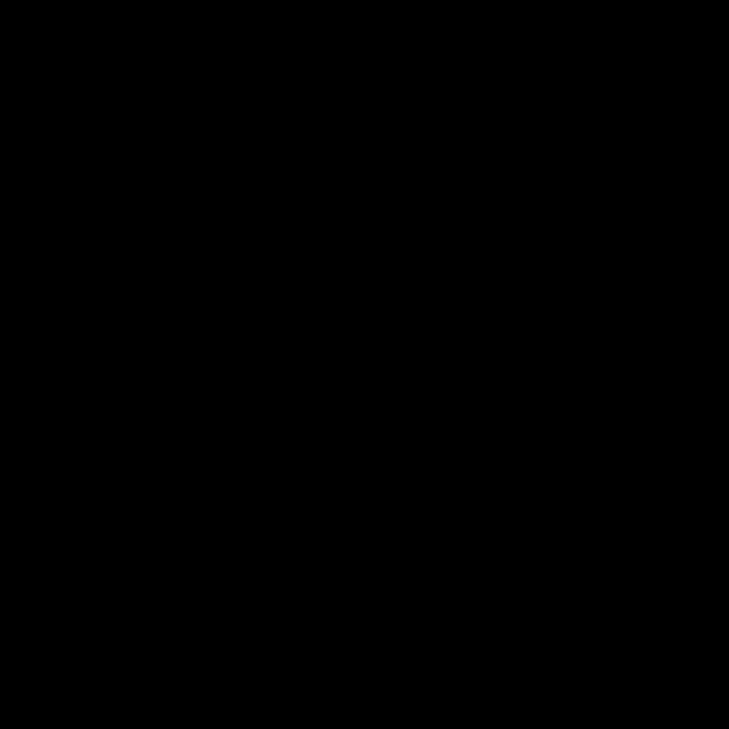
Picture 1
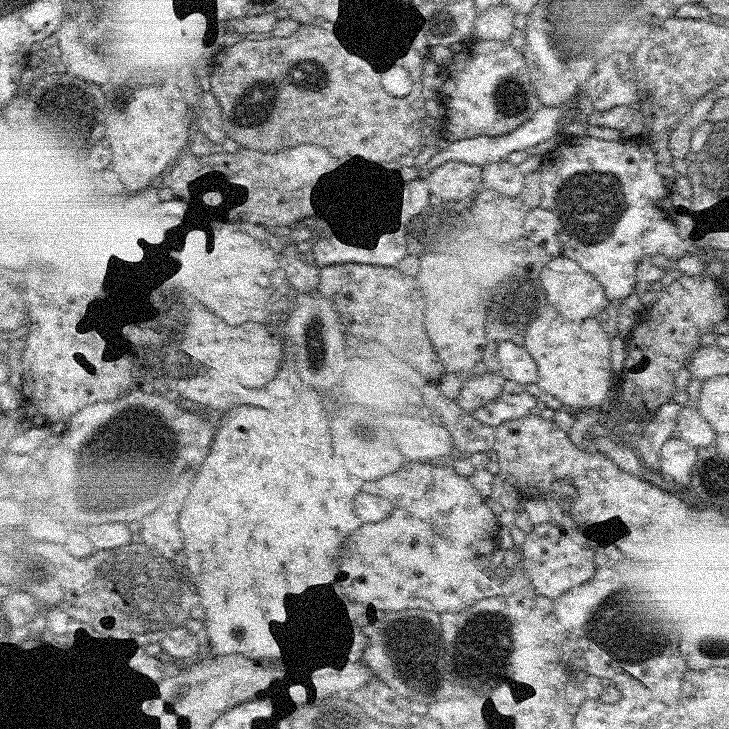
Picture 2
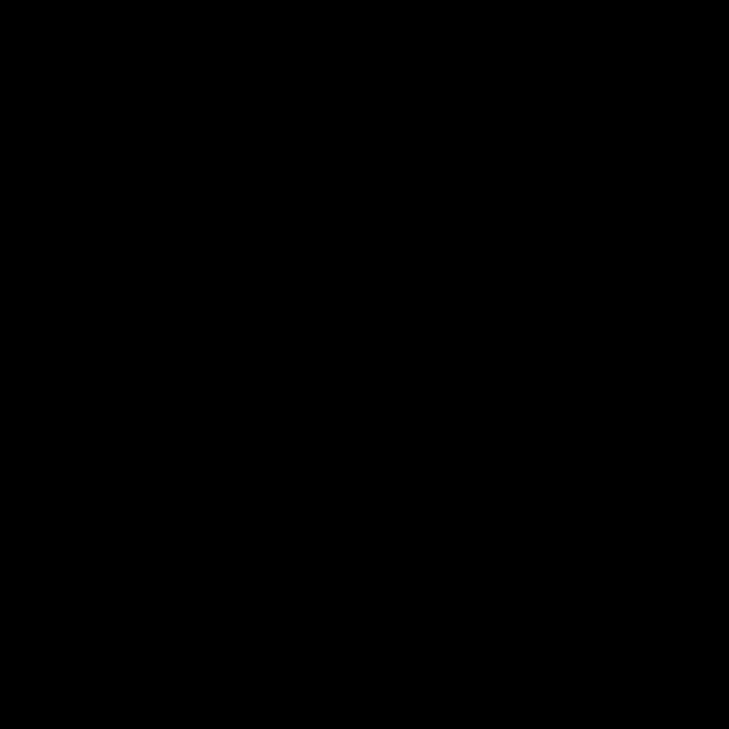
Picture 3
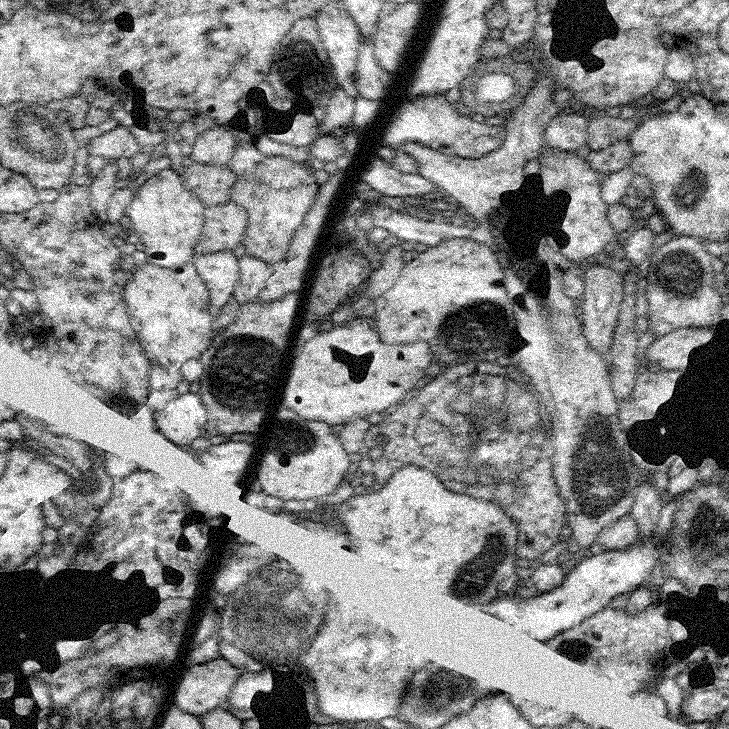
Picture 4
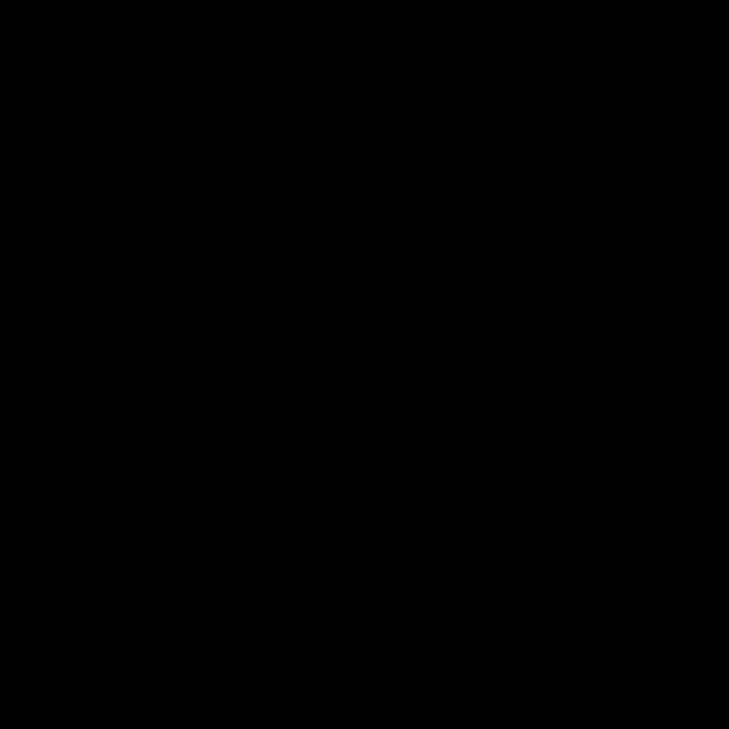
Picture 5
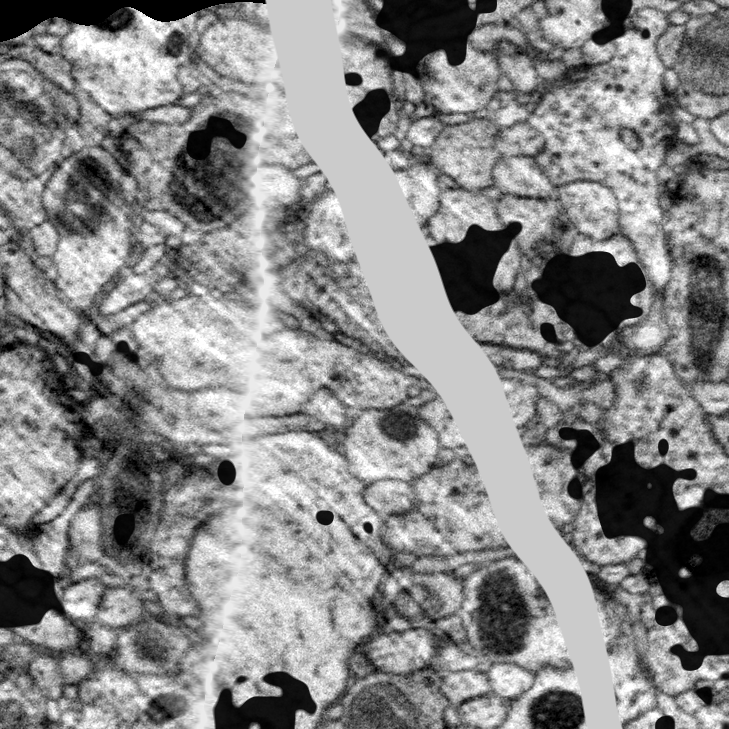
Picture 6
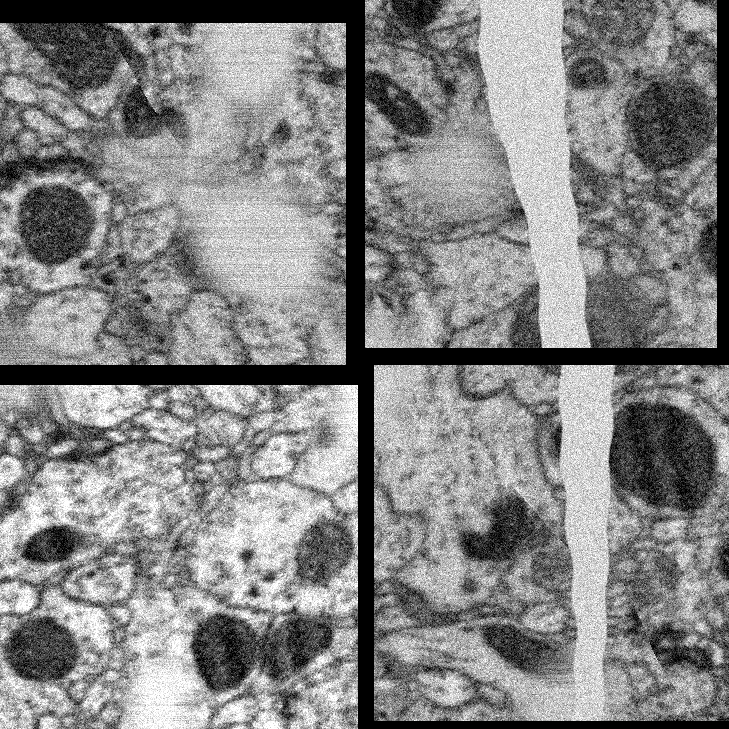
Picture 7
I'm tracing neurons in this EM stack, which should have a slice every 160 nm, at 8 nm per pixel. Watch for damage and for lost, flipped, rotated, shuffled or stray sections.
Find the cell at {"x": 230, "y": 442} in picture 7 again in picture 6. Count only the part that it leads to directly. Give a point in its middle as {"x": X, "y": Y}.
{"x": 547, "y": 314}

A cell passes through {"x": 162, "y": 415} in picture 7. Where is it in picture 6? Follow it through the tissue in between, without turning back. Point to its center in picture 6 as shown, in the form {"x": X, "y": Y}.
{"x": 516, "y": 358}

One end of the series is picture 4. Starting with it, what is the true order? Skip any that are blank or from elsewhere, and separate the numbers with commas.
4, 6, 2, 7

